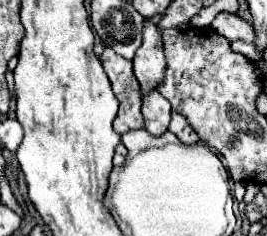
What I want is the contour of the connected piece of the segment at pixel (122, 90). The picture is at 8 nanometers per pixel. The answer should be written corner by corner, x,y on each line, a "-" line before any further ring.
109,46
101,54
101,62
109,76
113,92
119,100
119,112
113,122
113,128
119,134
123,134
127,130
143,128
141,92
139,92
139,82
133,74
133,62
119,58

